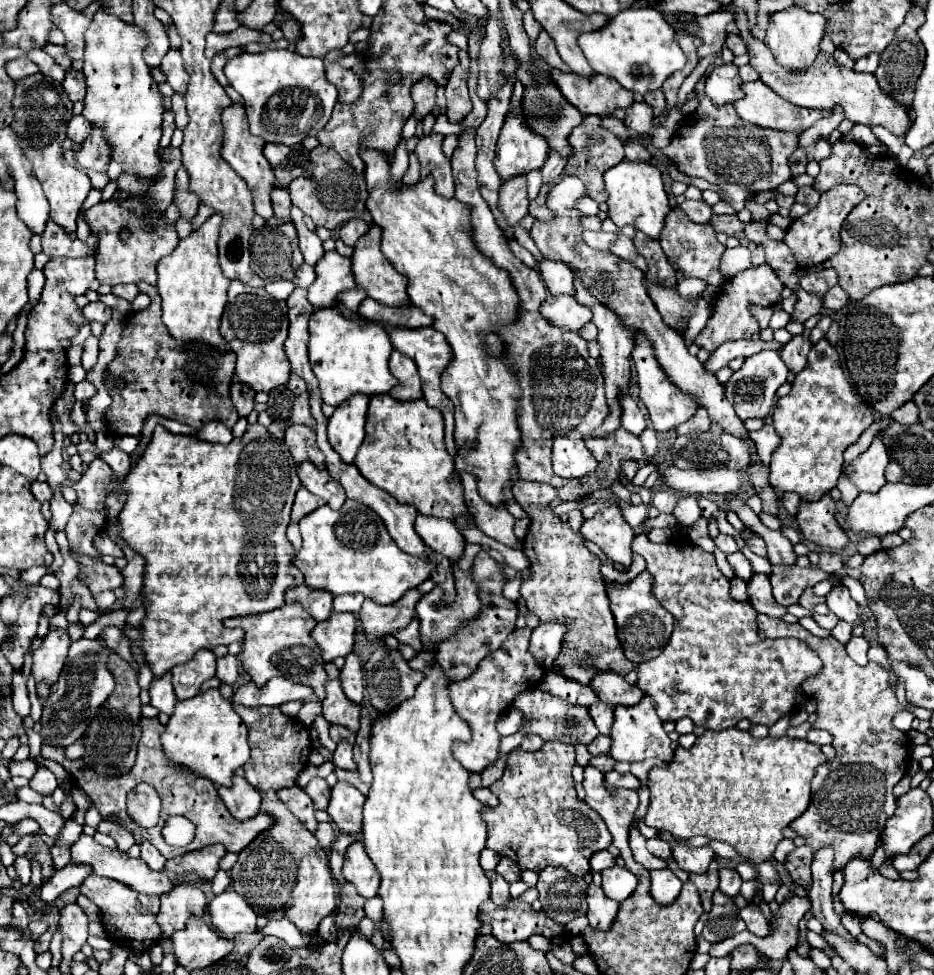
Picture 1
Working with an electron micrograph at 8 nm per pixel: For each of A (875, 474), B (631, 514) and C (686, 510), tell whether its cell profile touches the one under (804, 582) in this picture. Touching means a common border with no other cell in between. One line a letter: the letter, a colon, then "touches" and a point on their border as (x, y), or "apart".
A: apart
B: apart
C: apart

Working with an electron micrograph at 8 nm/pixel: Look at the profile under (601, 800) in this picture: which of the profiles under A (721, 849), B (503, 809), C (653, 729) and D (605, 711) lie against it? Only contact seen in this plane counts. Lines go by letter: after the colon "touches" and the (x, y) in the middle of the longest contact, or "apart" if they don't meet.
A: apart
B: touches (602, 819)
C: apart
D: apart

